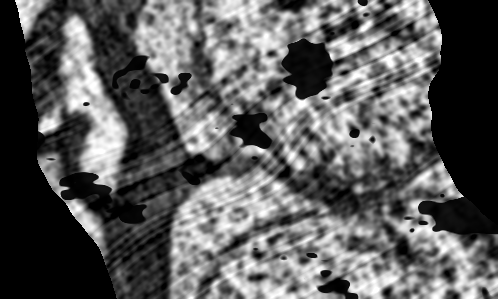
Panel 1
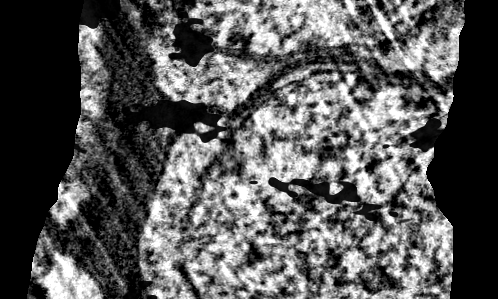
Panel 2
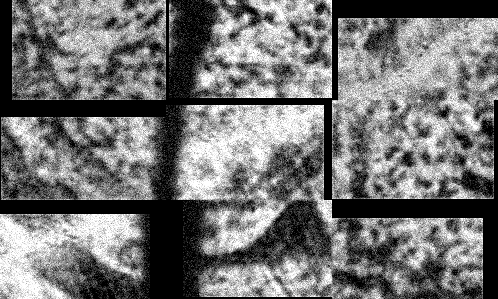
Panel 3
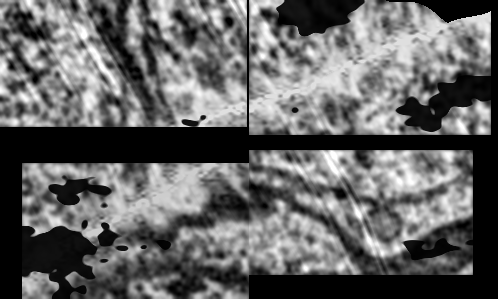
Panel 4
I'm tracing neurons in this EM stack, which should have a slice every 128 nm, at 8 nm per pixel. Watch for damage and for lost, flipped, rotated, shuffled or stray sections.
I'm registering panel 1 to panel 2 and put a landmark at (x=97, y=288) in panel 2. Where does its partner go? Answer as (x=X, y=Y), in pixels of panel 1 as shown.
(x=81, y=32)

